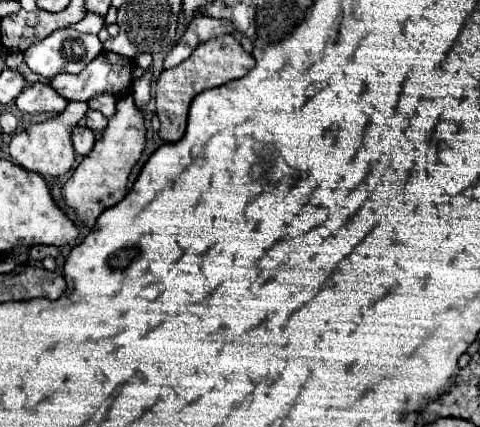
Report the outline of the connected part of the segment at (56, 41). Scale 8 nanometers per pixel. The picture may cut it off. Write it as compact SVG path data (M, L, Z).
M71 27L61 29L51 33L49 37L45 37L43 41L31 45L23 55L25 55L25 63L33 73L39 73L43 77L53 79L59 73L81 73L85 69L87 63L91 63L99 53L103 51L103 45L99 41L97 35L87 35L87 33L79 33Z

